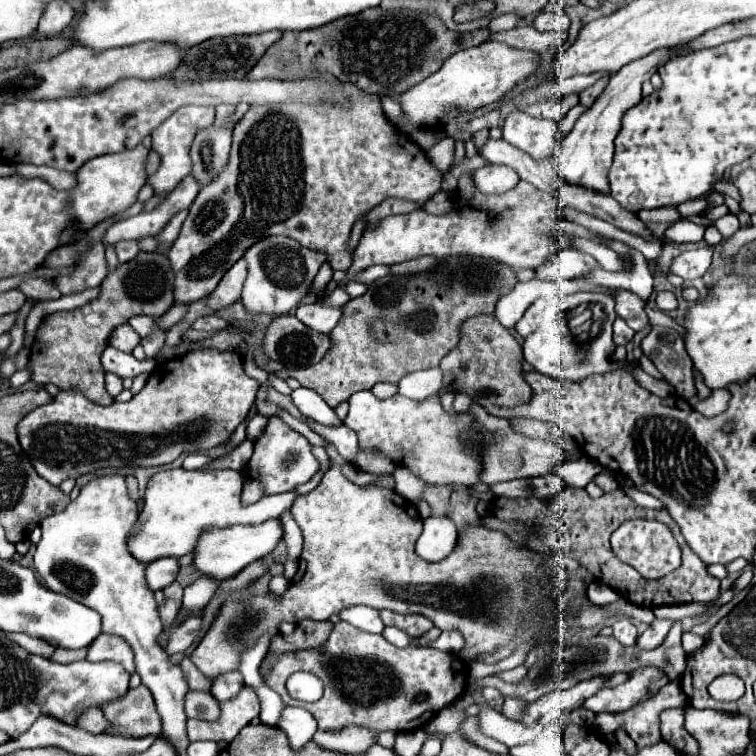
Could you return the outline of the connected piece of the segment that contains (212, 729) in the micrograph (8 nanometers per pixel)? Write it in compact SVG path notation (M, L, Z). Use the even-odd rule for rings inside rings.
M244 686L238 696L218 702L220 716L214 722L188 718L188 738L190 742L196 740L222 740L230 744L238 732L250 724L252 718L259 716L258 696L250 686Z

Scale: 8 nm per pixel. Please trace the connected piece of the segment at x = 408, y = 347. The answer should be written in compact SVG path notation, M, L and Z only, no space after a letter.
M442 258L438 268L410 274L410 276L384 276L368 286L368 292L360 298L349 300L344 304L344 316L338 326L330 332L332 348L328 354L314 366L288 370L286 374L296 378L300 386L310 388L322 396L322 400L336 408L340 402L348 400L354 392L370 390L376 382L392 382L398 384L410 372L434 368L440 360L458 344L458 330L464 318L472 318L478 314L494 314L496 302L504 294L508 294L516 286L518 278L510 266L502 266L500 262L490 262L488 258Z

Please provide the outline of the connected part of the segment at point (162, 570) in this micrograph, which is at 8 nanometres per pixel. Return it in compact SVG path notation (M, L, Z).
M160 558L148 564L146 568L146 580L152 592L156 590L164 590L168 584L172 584L176 580L180 566L178 566L178 558Z

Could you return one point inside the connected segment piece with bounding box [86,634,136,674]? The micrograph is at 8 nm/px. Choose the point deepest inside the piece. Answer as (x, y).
(105, 647)

